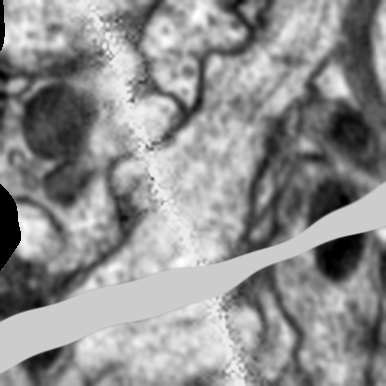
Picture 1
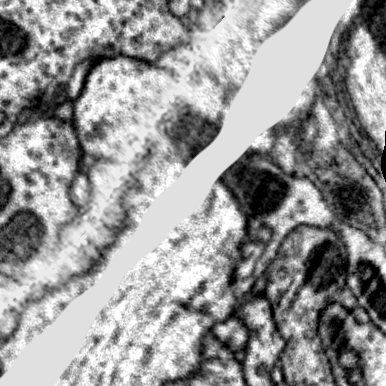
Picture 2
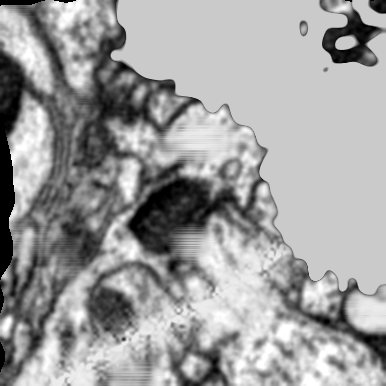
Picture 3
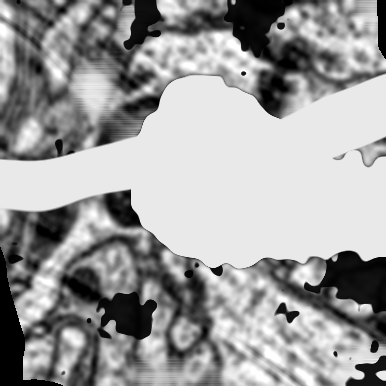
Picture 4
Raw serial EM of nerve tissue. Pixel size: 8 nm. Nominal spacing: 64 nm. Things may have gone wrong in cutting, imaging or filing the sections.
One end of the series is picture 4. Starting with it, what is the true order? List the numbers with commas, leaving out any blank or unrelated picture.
4, 3, 2, 1

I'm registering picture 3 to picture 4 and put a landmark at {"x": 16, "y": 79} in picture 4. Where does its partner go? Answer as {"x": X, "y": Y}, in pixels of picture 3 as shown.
{"x": 51, "y": 169}

